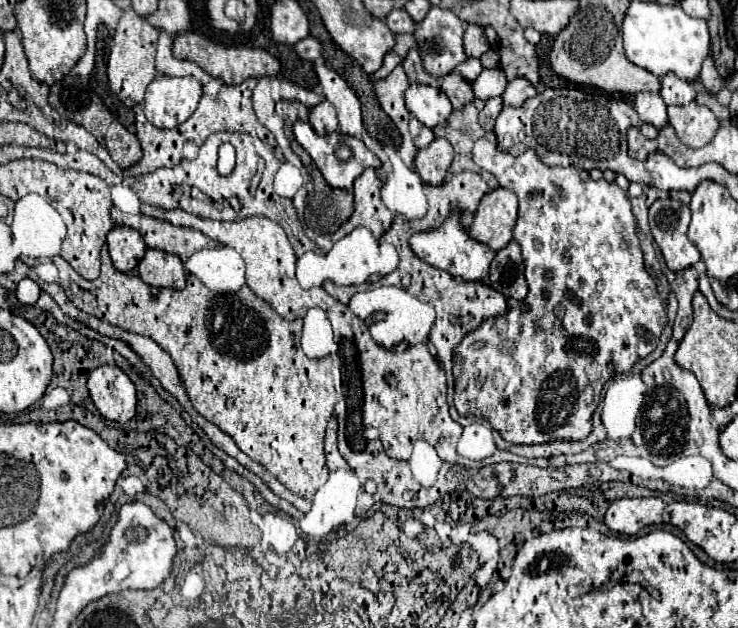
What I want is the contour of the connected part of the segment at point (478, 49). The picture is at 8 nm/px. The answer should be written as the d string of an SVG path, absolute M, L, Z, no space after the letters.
M475 24L467 26L463 48L465 48L467 56L481 56L483 52L489 50L489 42L487 42L481 26L475 26Z

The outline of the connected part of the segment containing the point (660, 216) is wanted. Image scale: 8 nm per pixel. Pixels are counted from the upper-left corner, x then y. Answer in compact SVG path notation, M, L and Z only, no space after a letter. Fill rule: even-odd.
M655 200L649 208L651 234L671 272L681 272L701 260L699 250L689 242L689 208L677 200Z

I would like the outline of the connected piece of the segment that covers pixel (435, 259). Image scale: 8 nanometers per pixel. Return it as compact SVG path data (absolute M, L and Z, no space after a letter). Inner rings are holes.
M455 208L439 228L427 230L427 232L415 232L409 238L409 246L415 252L415 256L419 256L423 262L431 264L433 268L445 270L451 276L459 276L467 282L483 280L489 272L489 264L495 258L495 252L487 244L473 240L467 232L467 228L461 226L461 218L463 218L463 212L459 208Z

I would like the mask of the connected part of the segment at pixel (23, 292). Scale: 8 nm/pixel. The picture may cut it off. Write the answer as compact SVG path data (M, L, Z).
M29 278L21 280L19 286L17 286L17 290L15 290L17 300L19 300L21 304L29 304L29 306L39 300L39 294L41 294L39 286L37 286L33 280L29 280Z

